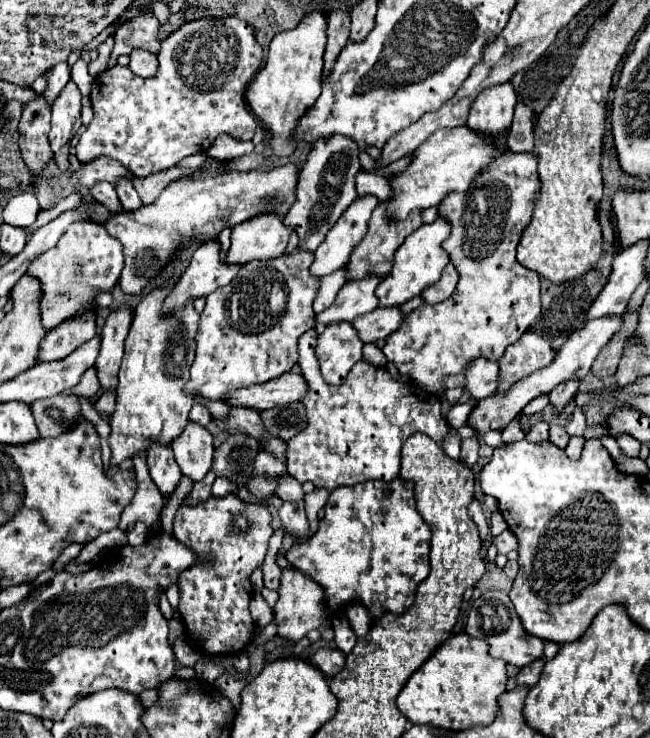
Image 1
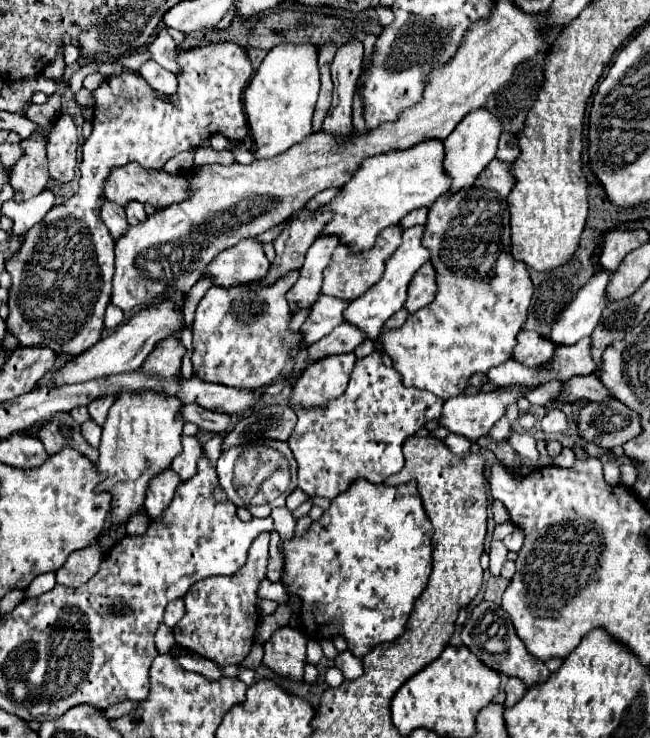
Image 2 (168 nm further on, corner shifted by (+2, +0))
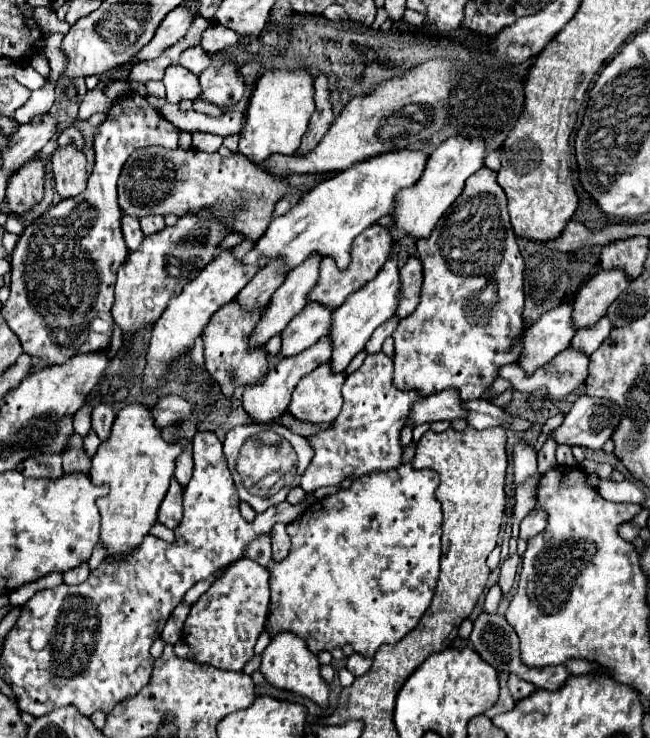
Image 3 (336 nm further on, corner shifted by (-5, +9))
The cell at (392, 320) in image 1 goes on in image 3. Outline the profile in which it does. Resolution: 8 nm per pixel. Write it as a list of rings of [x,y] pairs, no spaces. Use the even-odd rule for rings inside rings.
[[[323,336],[319,340],[319,344],[313,344],[305,352],[299,352],[295,358],[283,358],[275,368],[271,368],[267,372],[267,376],[259,384],[247,386],[245,392],[243,392],[243,408],[245,408],[247,416],[253,420],[253,424],[269,424],[275,418],[279,418],[281,412],[287,410],[287,406],[291,402],[291,394],[293,394],[297,382],[305,374],[309,374],[311,370],[315,370],[319,364],[327,362],[329,356],[331,356],[331,342],[329,342],[327,336]]]

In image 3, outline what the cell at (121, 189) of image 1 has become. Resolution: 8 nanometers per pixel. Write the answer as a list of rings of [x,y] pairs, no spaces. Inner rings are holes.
[[[145,216],[145,218],[141,218],[141,228],[143,228],[145,236],[151,236],[155,232],[161,232],[165,228],[163,216]]]

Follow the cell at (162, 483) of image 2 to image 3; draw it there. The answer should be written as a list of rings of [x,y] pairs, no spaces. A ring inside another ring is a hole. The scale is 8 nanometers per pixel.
[[[171,478],[171,488],[159,506],[157,522],[161,522],[163,526],[167,526],[171,530],[175,530],[175,526],[179,526],[179,520],[183,518],[181,492],[183,492],[183,488],[179,488],[179,482],[175,478]]]

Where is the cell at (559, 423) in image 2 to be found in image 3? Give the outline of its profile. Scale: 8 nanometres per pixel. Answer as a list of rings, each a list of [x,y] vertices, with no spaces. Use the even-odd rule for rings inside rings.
[[[547,440],[547,442],[543,444],[543,448],[541,448],[539,456],[537,456],[539,474],[547,472],[547,468],[553,468],[553,466],[557,464],[557,460],[555,460],[555,448],[557,448],[557,444],[555,444],[553,440]]]

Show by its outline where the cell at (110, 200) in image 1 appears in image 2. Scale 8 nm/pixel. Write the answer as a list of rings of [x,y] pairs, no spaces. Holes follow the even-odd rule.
[[[104,197],[102,207],[100,207],[100,217],[102,217],[104,225],[110,229],[110,233],[112,233],[114,239],[118,239],[128,229],[124,207],[116,205],[114,201],[108,201],[106,197]]]

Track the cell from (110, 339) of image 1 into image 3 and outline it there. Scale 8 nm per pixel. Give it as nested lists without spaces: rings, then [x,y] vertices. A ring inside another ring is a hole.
[[[97,402],[97,406],[93,408],[93,418],[91,418],[91,424],[93,424],[93,432],[99,436],[99,440],[107,440],[109,432],[111,432],[111,426],[113,426],[113,420],[115,420],[115,412],[111,410],[111,406],[103,404],[103,402]]]

